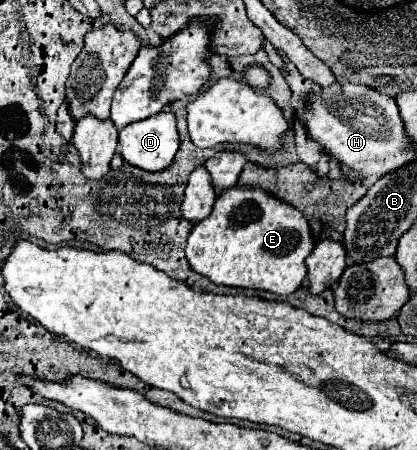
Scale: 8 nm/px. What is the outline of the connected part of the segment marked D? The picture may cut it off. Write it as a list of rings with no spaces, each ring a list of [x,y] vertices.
[[[160,112],[156,116],[150,116],[148,120],[138,120],[136,124],[128,124],[126,128],[122,128],[118,152],[124,158],[124,162],[148,172],[158,172],[164,170],[174,160],[178,146],[180,146],[180,138],[176,128],[176,116],[172,112]]]

